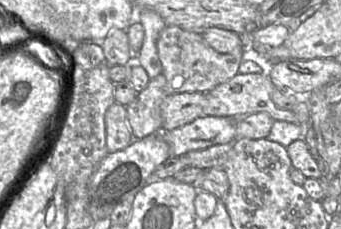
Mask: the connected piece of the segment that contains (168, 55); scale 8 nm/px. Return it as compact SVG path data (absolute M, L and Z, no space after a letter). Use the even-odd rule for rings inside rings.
M169 25L159 35L157 51L169 95L184 92L206 93L238 74L241 61L252 55L249 41L245 38L242 51L222 54L211 48L202 35Z

